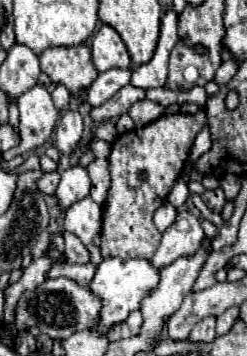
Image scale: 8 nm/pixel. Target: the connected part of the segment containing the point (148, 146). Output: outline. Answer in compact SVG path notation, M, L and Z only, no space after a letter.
M206 112L164 114L152 124L120 134L112 144L110 174L112 184L102 210L102 256L118 258L152 258L162 234L152 222L152 214L166 202L168 192L180 178L196 134L206 126Z

